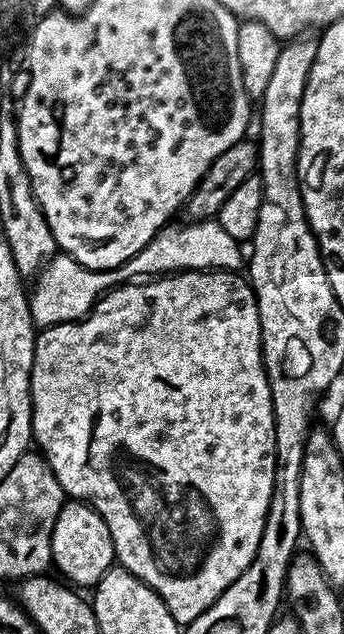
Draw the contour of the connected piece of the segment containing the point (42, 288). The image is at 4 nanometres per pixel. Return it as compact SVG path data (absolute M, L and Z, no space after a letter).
M57 253L35 276L37 284L27 295L29 317L41 329L57 323L76 323L92 311L104 292L110 290L109 279L110 272L92 271L76 263L71 256Z

